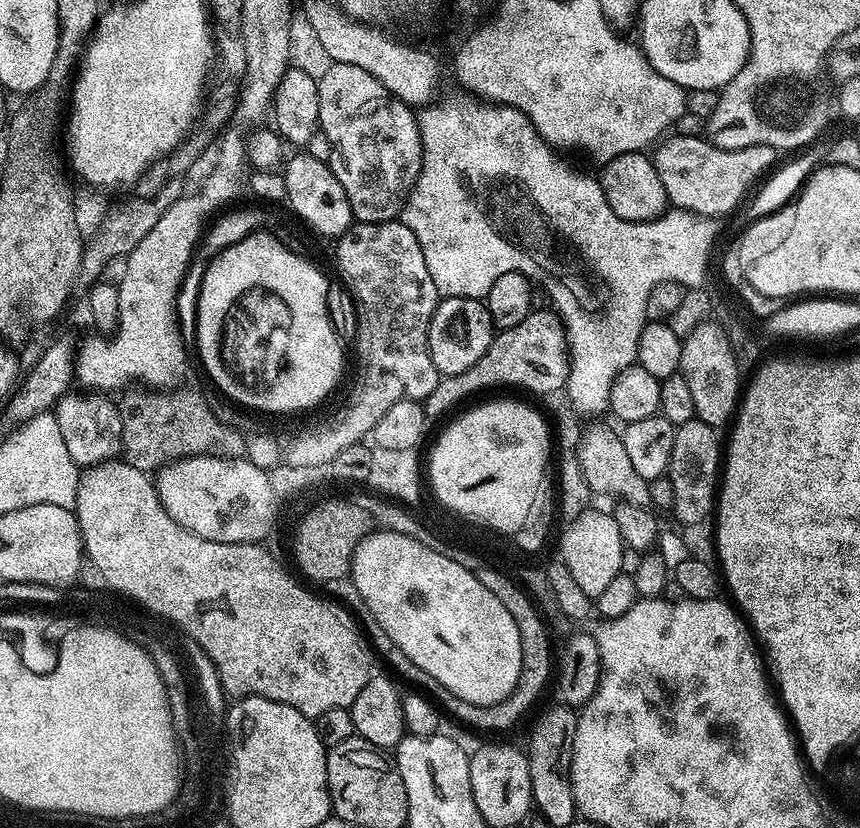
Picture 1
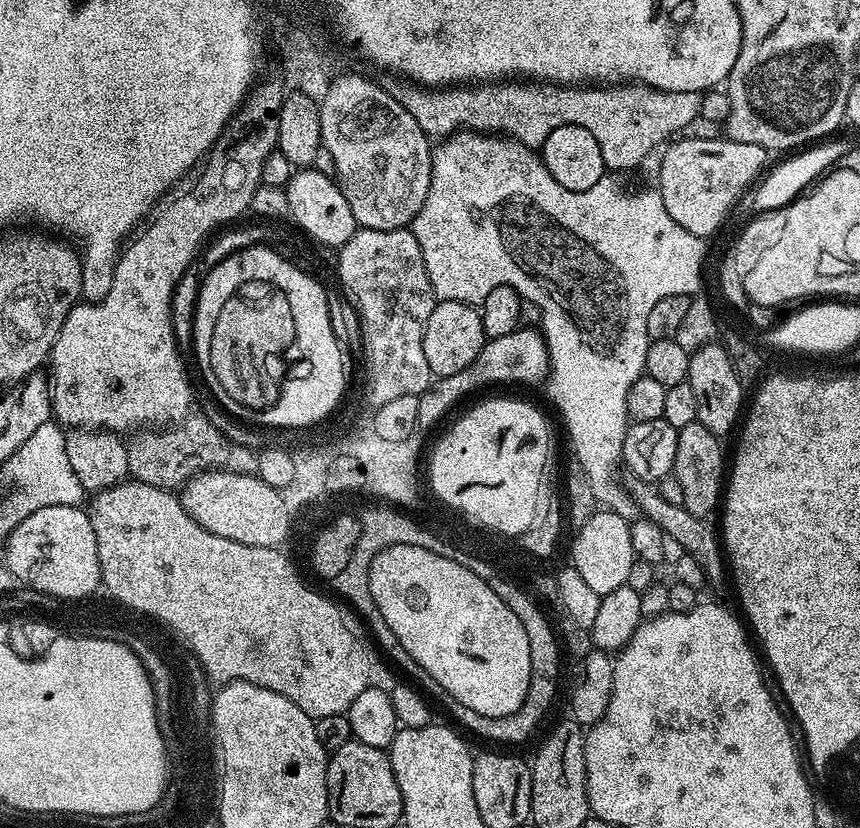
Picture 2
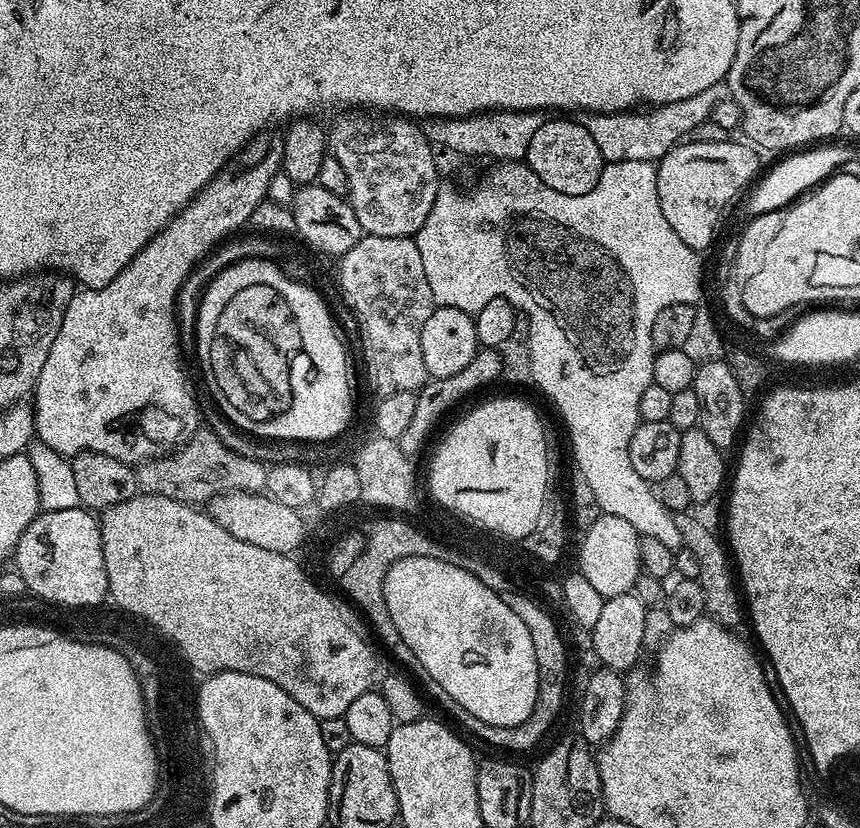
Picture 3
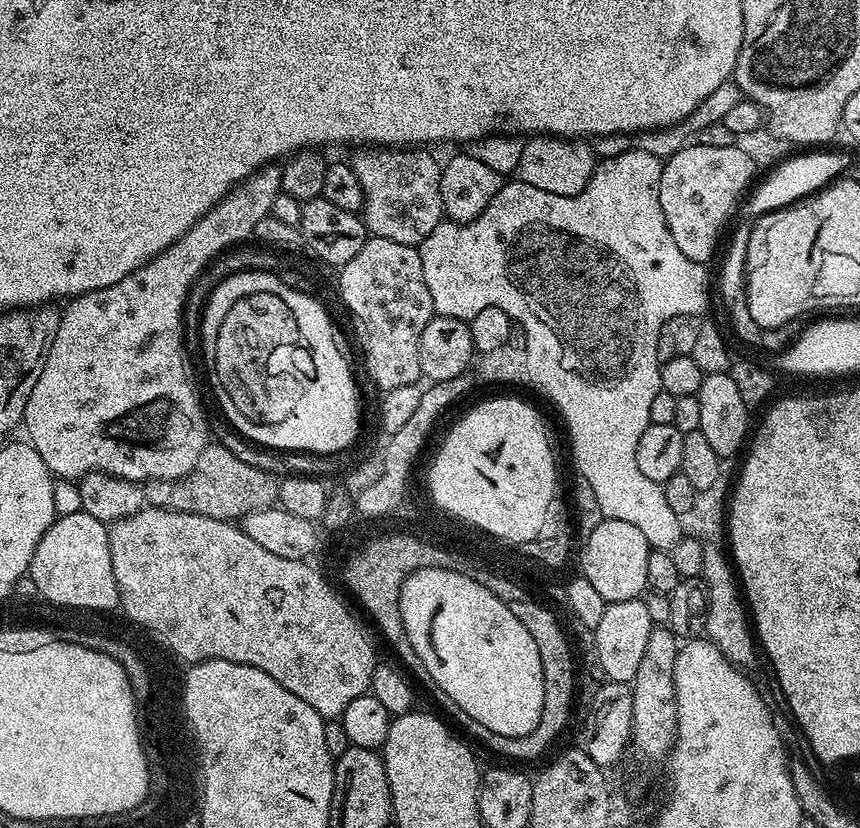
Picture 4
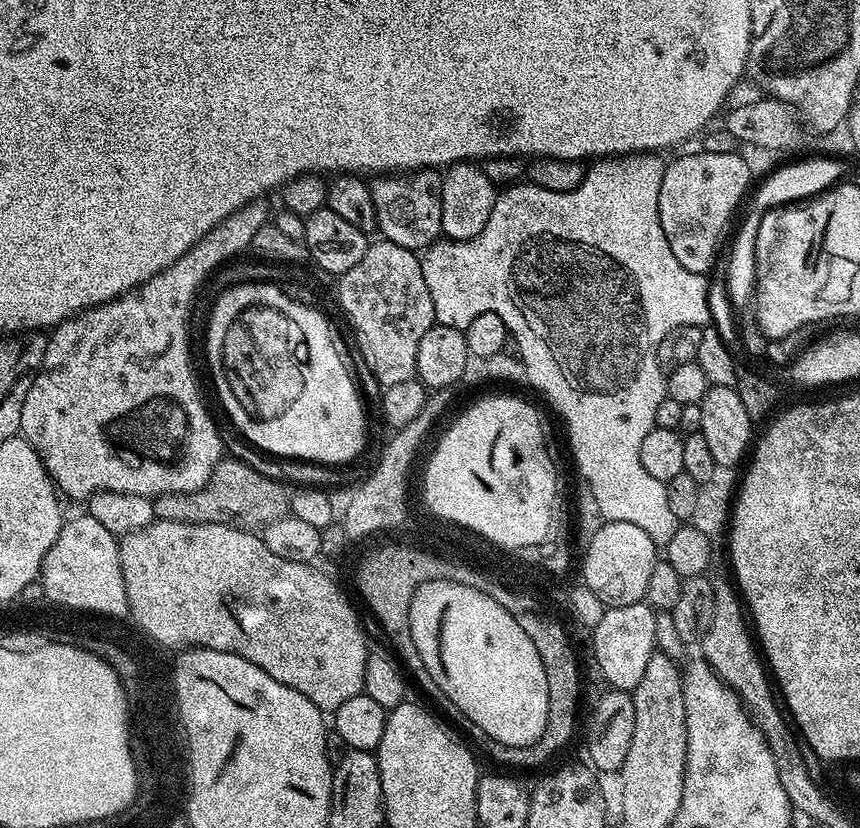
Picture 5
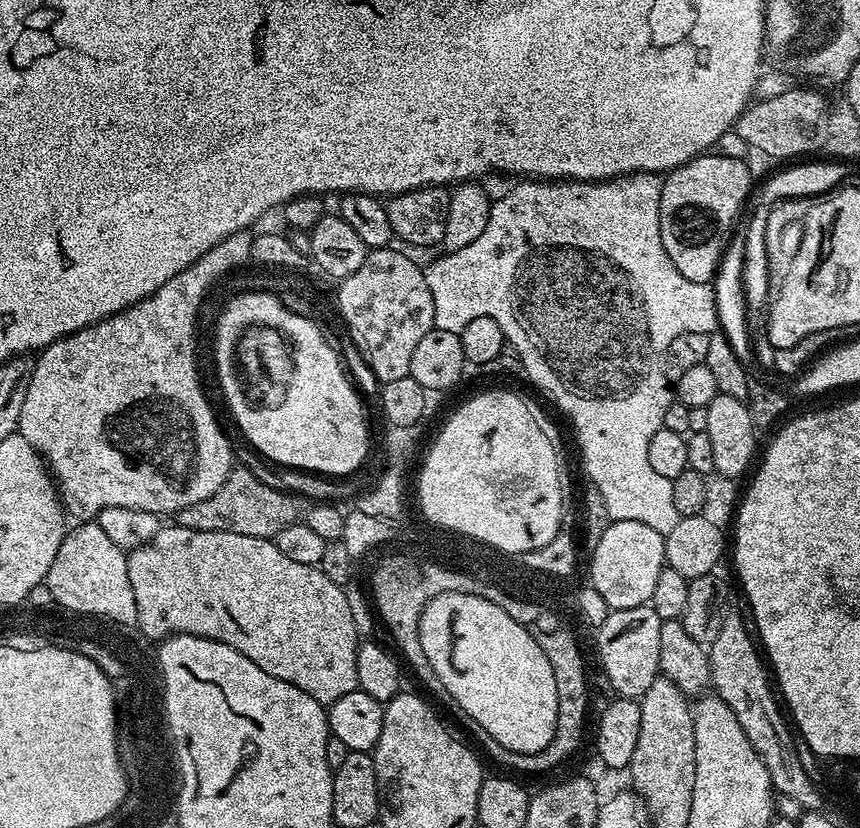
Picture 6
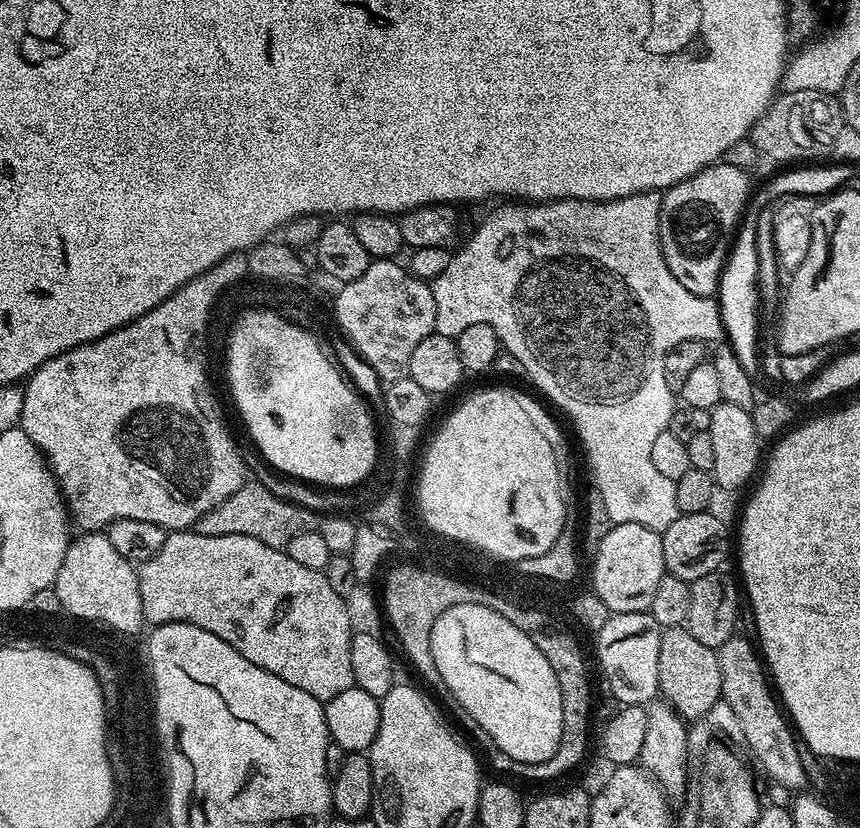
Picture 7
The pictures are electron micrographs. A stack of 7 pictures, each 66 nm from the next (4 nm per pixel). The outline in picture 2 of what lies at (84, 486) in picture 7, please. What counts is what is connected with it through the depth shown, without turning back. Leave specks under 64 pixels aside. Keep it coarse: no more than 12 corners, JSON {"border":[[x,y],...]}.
{"border":[[244,112],[200,188],[121,251],[50,357],[52,415],[132,434],[193,407],[175,290],[251,209],[279,117]]}

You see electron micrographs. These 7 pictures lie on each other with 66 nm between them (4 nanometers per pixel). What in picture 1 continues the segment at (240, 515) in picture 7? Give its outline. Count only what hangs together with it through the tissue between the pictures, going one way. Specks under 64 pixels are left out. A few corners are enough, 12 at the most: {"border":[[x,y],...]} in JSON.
{"border":[[200,394],[122,404],[123,459],[156,474],[243,457],[246,436]]}

